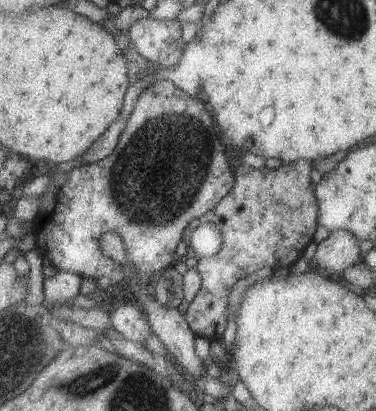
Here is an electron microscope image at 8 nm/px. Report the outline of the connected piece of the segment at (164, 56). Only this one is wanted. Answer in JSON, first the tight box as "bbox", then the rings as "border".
{"bbox":[123,17,183,68],"border":[[[151,17],[134,20],[123,32],[144,59],[161,68],[173,68],[176,60],[182,58],[183,51],[177,50],[174,42],[181,31],[177,20],[155,20]]]}

